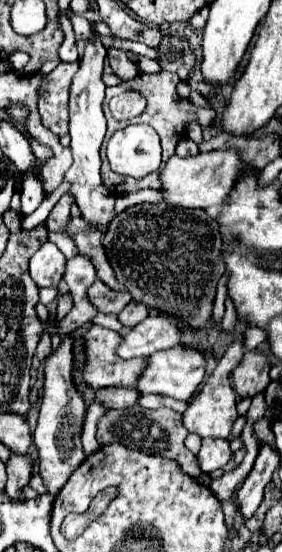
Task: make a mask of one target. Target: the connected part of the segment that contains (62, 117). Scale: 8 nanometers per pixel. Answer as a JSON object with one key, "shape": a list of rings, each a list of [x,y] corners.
{"shape":[[[59,63],[43,77],[39,89],[39,115],[47,129],[63,137],[69,133],[69,85],[79,69],[79,63]]]}

